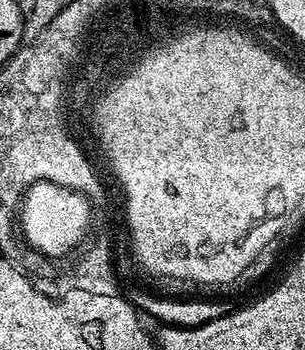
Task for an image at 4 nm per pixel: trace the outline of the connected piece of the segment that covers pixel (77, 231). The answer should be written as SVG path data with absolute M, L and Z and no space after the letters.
M40 180L25 192L19 210L19 224L23 226L24 239L33 250L45 257L61 258L80 243L89 227L91 215L92 209L85 195Z

